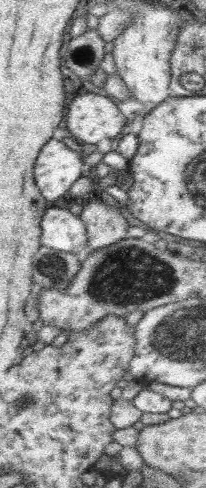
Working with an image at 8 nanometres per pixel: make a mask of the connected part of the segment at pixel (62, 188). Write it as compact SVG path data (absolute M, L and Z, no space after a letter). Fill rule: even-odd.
M55 138L41 148L34 167L35 184L48 203L64 198L73 183L86 173L83 156Z

